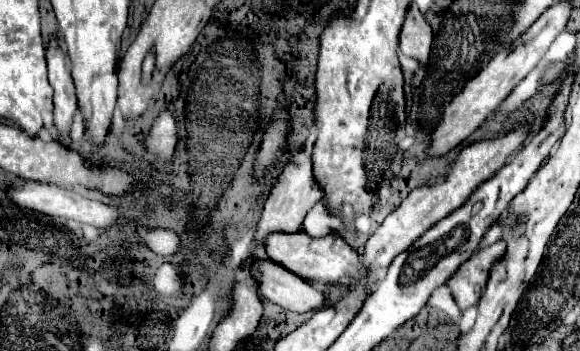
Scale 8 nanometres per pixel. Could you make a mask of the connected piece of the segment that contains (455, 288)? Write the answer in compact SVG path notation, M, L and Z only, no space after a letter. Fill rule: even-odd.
M497 241L497 243L493 243L485 249L479 249L449 279L447 285L449 285L451 295L453 295L453 299L455 299L455 303L461 311L465 311L469 307L475 307L479 303L481 293L483 293L483 289L487 285L487 279L489 279L491 263L495 259L499 259L503 253L505 253L505 243L503 241Z

